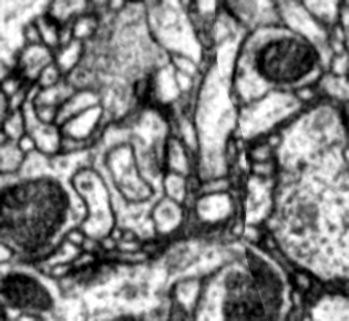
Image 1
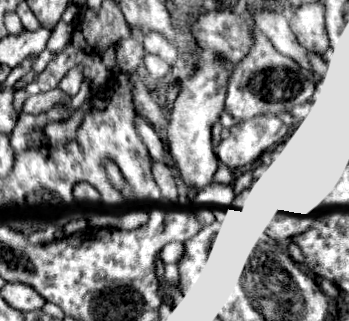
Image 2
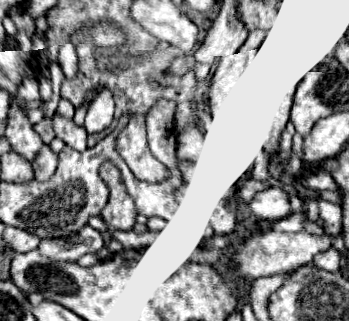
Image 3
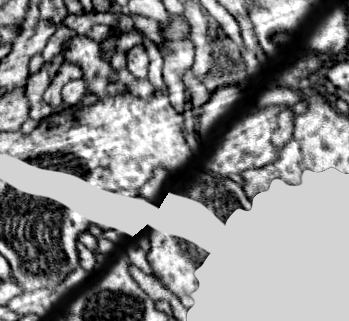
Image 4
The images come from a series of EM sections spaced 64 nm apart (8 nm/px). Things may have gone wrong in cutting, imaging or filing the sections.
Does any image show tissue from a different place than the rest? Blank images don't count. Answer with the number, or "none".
none

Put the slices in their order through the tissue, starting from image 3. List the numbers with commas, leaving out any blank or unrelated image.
3, 1, 2, 4

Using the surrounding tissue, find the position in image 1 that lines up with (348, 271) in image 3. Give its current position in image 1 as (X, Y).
(276, 251)

